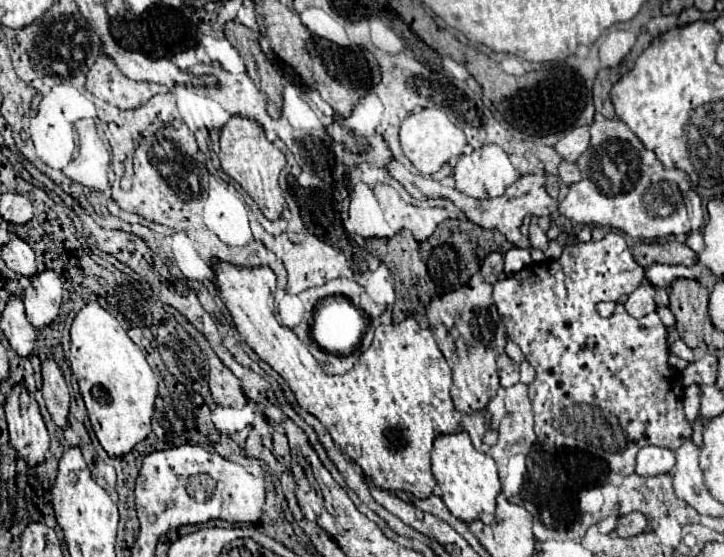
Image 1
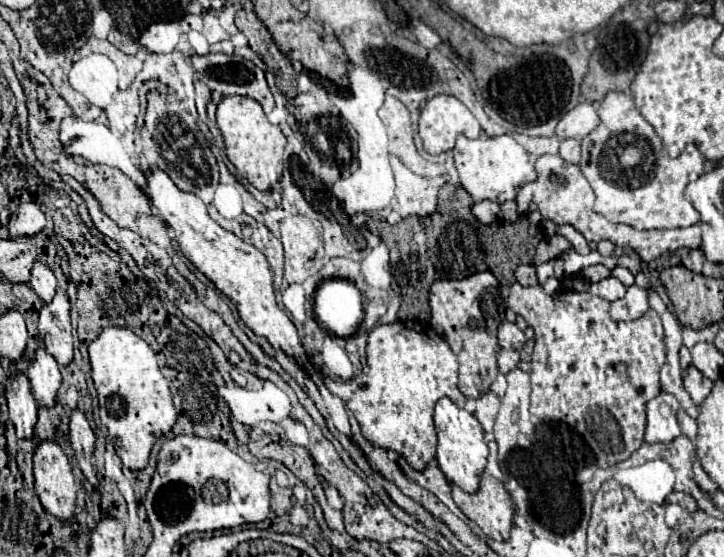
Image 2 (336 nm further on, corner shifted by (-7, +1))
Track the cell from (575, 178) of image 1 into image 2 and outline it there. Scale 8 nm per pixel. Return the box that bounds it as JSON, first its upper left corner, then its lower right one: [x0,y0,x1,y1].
[560,140,580,164]

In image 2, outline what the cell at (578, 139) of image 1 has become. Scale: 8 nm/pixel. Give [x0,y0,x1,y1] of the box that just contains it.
[556,102,600,140]

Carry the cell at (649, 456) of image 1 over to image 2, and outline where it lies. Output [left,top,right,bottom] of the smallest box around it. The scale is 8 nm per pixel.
[644,392,680,444]

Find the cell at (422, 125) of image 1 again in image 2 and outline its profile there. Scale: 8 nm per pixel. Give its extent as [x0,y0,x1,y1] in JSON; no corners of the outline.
[420,94,482,154]

